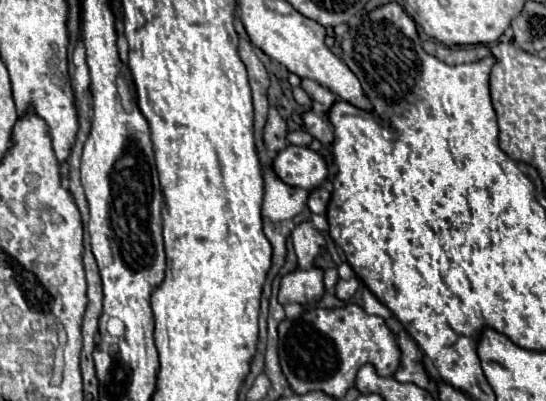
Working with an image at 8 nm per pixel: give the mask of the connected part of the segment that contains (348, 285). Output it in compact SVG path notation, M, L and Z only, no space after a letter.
M352 276L350 280L338 280L338 284L336 284L336 296L340 300L348 302L352 298L352 294L358 290L358 286L360 286L360 282L358 282L356 276Z

